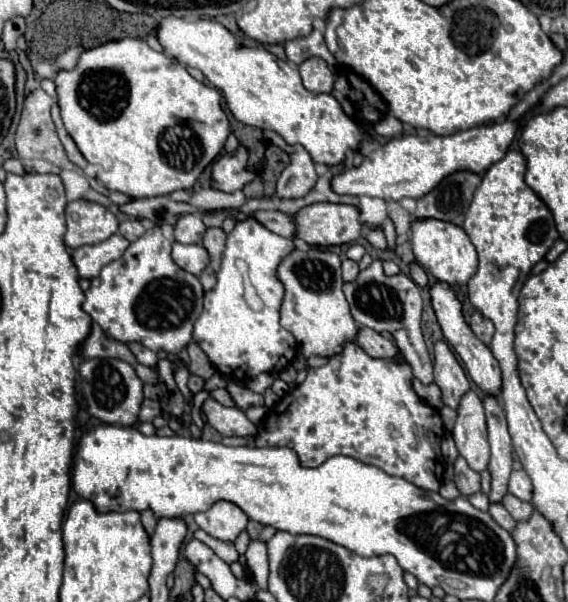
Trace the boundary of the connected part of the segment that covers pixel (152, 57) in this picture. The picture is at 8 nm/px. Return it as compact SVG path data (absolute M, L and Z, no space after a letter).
M124 37L124 41L108 41L108 45L98 45L94 49L88 49L88 51L84 51L80 55L78 65L72 71L60 71L58 77L54 79L54 83L56 83L56 91L58 91L58 105L60 105L60 113L62 113L62 119L64 119L64 127L70 133L70 137L74 139L74 143L80 149L80 153L84 155L84 159L98 167L96 179L100 179L106 189L120 191L120 193L130 195L134 199L170 195L172 191L178 191L178 189L190 189L196 183L196 179L200 177L200 173L220 153L220 149L224 147L224 141L226 141L226 137L230 133L226 113L220 107L220 93L218 93L218 89L196 81L192 75L188 75L188 71L176 59L150 49L148 43L142 41L142 39Z

